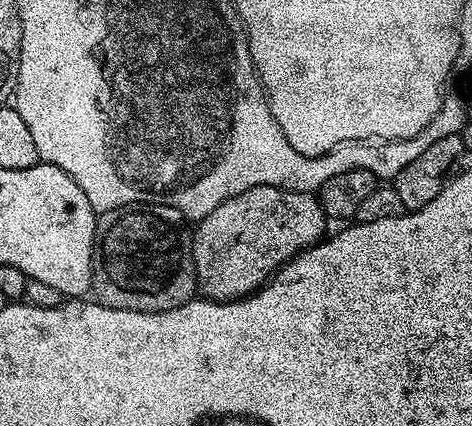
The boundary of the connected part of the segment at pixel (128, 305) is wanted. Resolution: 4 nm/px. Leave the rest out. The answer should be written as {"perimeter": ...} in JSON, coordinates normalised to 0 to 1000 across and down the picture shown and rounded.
{"perimeter":[[[273,479],[229,493],[199,528],[199,655],[195,695],[225,723],[282,732],[354,732],[413,702],[422,683],[411,622],[411,566],[398,519],[381,493],[354,479]]]}

